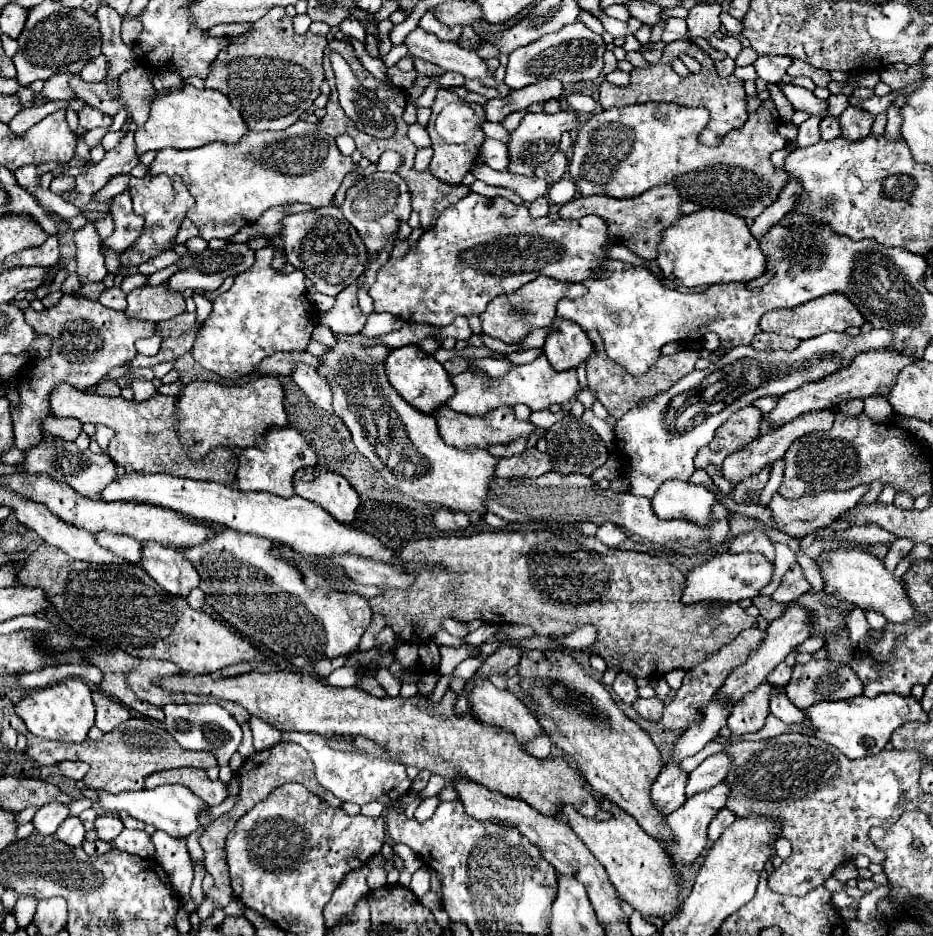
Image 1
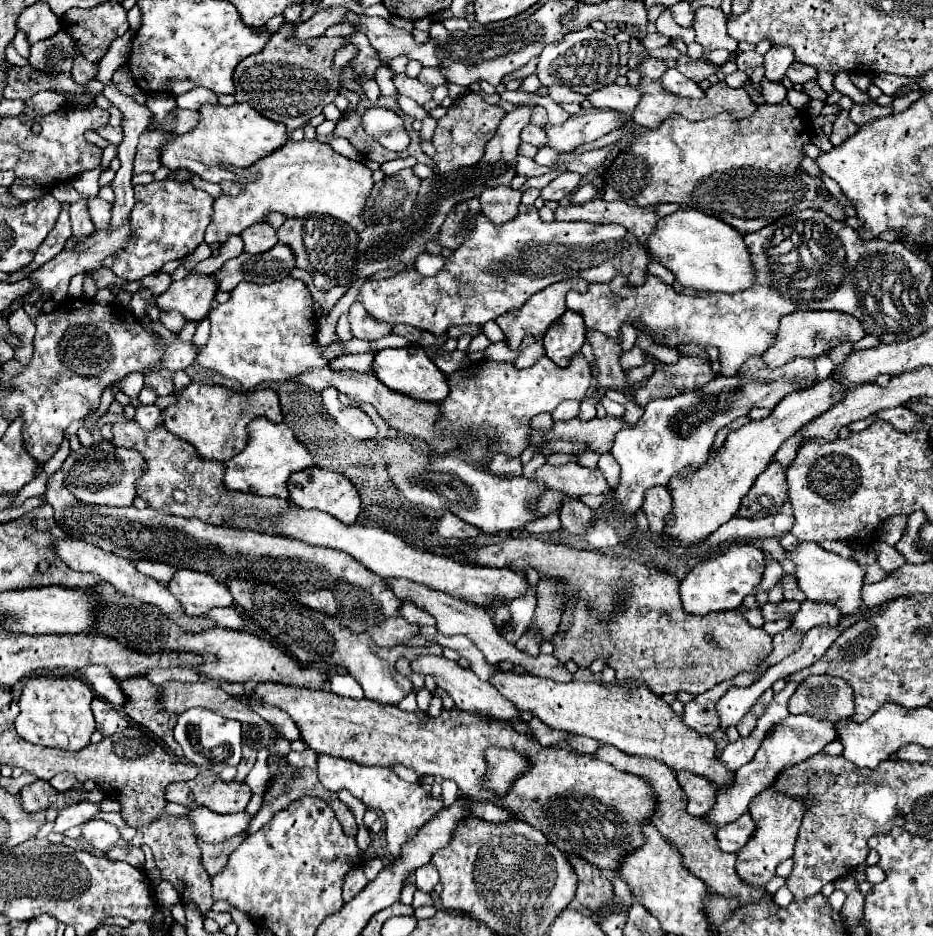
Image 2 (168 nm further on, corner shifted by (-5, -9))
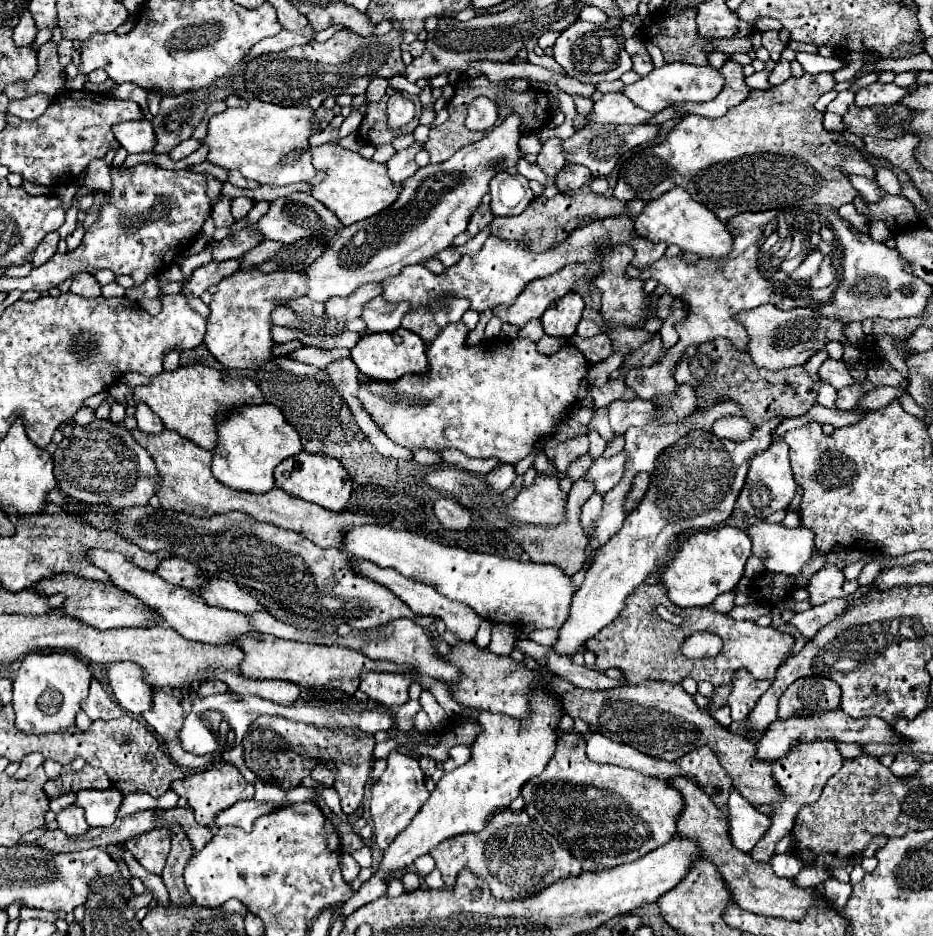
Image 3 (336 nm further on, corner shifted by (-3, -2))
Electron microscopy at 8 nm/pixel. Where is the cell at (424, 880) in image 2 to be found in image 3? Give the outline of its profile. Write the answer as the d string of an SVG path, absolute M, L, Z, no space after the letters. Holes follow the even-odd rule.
M419 856L415 860L415 868L417 868L419 876L427 876L435 868L435 860L431 856Z

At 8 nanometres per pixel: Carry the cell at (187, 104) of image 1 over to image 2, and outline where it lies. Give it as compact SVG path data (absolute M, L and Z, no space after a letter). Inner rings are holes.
M221 103L217 105L203 105L199 109L199 123L195 129L191 129L185 135L175 135L169 139L169 143L161 151L161 165L177 171L187 169L197 173L203 180L220 184L224 180L241 183L251 181L252 178L240 179L229 170L222 170L224 164L235 167L249 167L261 157L269 155L271 151L279 149L287 143L285 125L273 123L259 115L249 103L235 103L231 107L225 107Z

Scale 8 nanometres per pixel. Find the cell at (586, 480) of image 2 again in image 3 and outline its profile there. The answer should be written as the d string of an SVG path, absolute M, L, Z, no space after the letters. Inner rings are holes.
M623 452L611 456L611 458L599 458L593 462L593 466L589 468L587 476L589 480L593 480L595 490L599 494L609 492L615 484L619 484L619 480L623 478L623 468L627 464L627 458L623 456Z

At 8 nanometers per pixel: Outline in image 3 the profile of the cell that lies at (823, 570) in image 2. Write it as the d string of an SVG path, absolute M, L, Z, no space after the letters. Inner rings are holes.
M755 522L753 526L747 526L745 532L749 534L751 542L753 542L753 556L761 558L765 568L769 572L783 572L783 574L789 574L789 576L797 576L801 572L801 566L813 556L815 552L815 544L813 544L813 532L803 528L803 526L797 526L797 528L787 528L783 524L769 524L769 522Z

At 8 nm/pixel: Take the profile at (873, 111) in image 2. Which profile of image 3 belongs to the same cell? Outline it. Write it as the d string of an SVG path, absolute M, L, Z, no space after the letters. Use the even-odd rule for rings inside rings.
M873 82L857 92L855 106L865 108L865 106L875 106L875 104L895 104L899 102L909 90L897 86L895 82L883 84L883 82Z

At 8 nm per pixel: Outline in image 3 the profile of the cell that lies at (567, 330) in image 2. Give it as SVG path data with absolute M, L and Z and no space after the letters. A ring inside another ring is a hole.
M577 292L565 294L561 300L551 304L545 314L541 316L543 328L547 336L561 336L571 338L575 334L575 328L583 314L583 298Z

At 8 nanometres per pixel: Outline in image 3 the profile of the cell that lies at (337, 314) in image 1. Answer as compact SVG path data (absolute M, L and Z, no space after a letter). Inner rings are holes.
M381 296L373 298L361 318L367 324L367 332L395 332L401 326L401 318L411 310L411 304L391 304Z

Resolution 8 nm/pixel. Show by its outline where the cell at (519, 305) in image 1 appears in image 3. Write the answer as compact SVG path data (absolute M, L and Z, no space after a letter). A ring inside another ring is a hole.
M567 264L551 276L543 276L541 280L533 280L531 284L527 284L511 306L499 304L493 308L493 314L501 322L525 326L529 320L541 318L547 306L563 298L571 290L575 280L585 276L585 272L587 272L585 264Z

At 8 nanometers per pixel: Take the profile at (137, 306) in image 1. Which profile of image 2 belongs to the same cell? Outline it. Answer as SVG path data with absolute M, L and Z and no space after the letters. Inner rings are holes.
M189 273L183 281L171 283L171 287L155 297L161 311L179 311L187 321L201 321L211 311L211 299L217 293L217 285L211 275Z

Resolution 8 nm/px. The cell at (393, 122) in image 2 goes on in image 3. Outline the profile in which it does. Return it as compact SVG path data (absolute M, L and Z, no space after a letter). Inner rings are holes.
M393 94L387 104L387 114L389 114L389 126L391 128L401 128L415 116L413 102L405 98L403 94Z

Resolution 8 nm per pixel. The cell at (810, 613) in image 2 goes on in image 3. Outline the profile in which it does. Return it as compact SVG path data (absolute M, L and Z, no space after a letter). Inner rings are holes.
M829 564L823 570L815 572L809 586L807 586L807 590L811 594L811 598L809 598L811 604L819 606L819 604L823 604L831 598L845 598L845 592L841 590L843 582L845 582L843 570L833 566L833 564Z

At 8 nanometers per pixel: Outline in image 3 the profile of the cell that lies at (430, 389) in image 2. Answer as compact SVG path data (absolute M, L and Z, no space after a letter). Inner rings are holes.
M397 328L395 332L379 332L379 334L363 334L361 340L351 348L351 360L357 364L359 372L373 380L397 380L405 374L425 374L427 372L427 356L425 342L405 328Z

